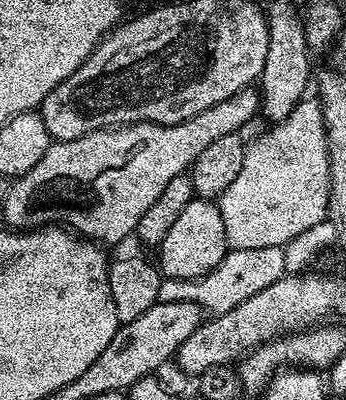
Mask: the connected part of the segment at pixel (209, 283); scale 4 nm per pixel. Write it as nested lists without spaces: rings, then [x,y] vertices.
[[[265,247],[255,249],[230,249],[217,268],[210,270],[203,278],[164,277],[158,286],[158,298],[163,303],[195,302],[208,315],[219,317],[232,311],[237,304],[249,296],[257,295],[262,289],[286,277],[284,247]]]

